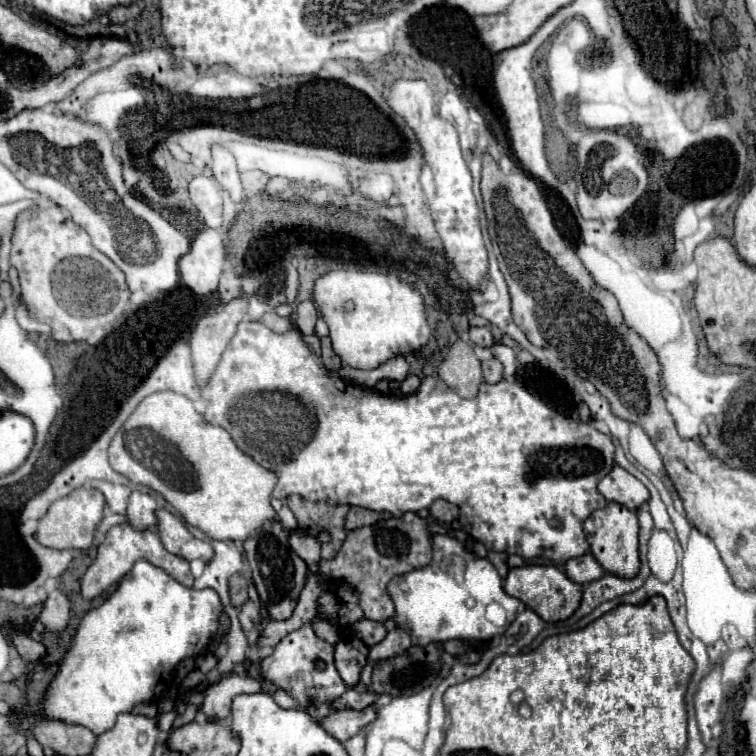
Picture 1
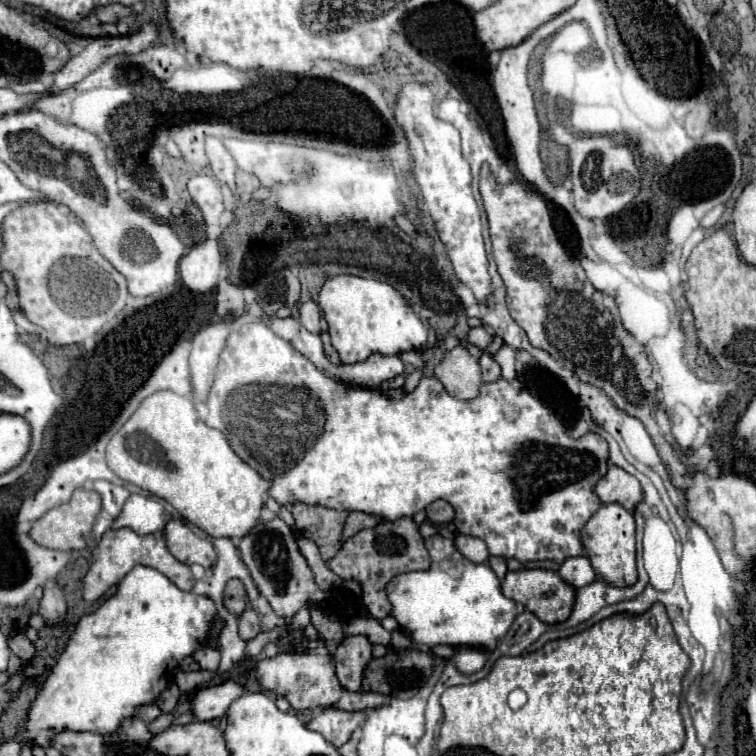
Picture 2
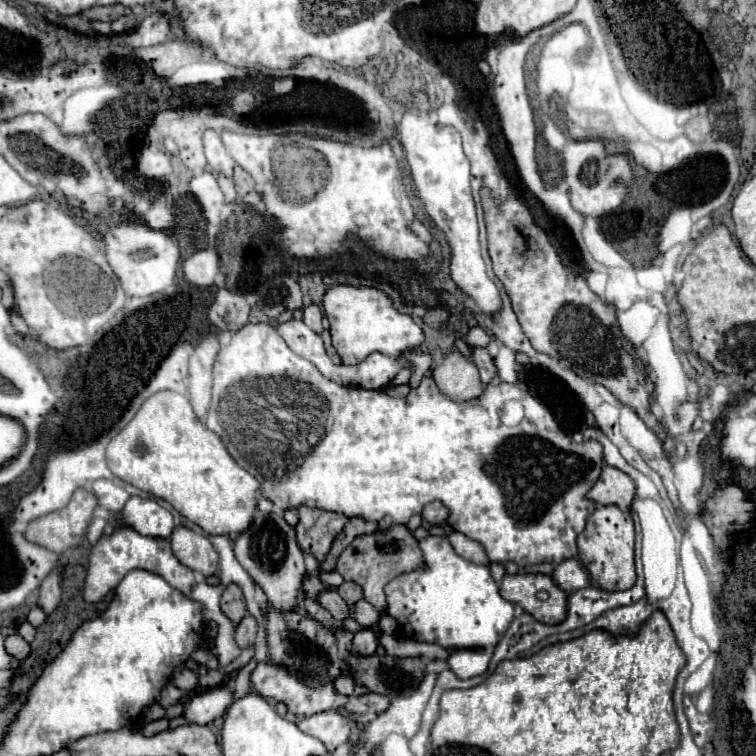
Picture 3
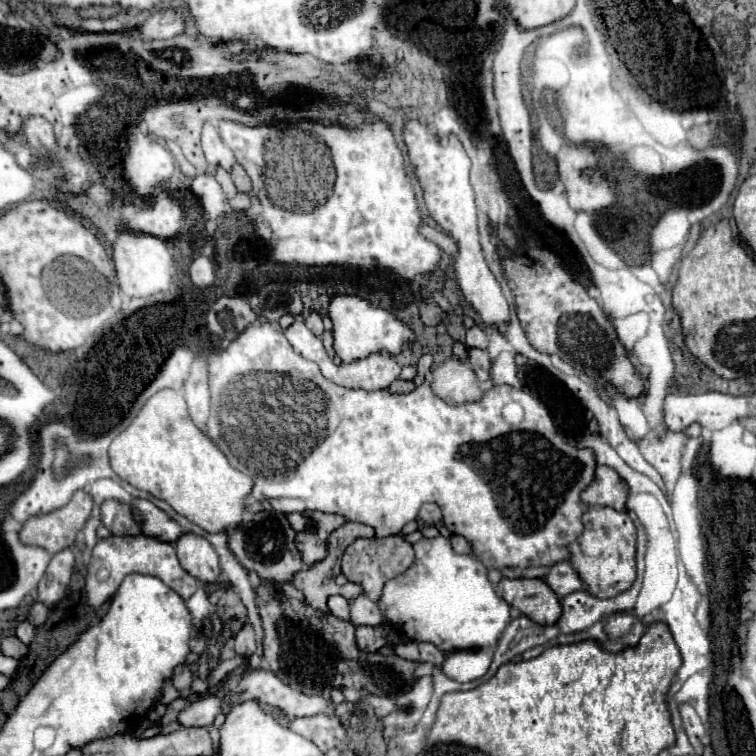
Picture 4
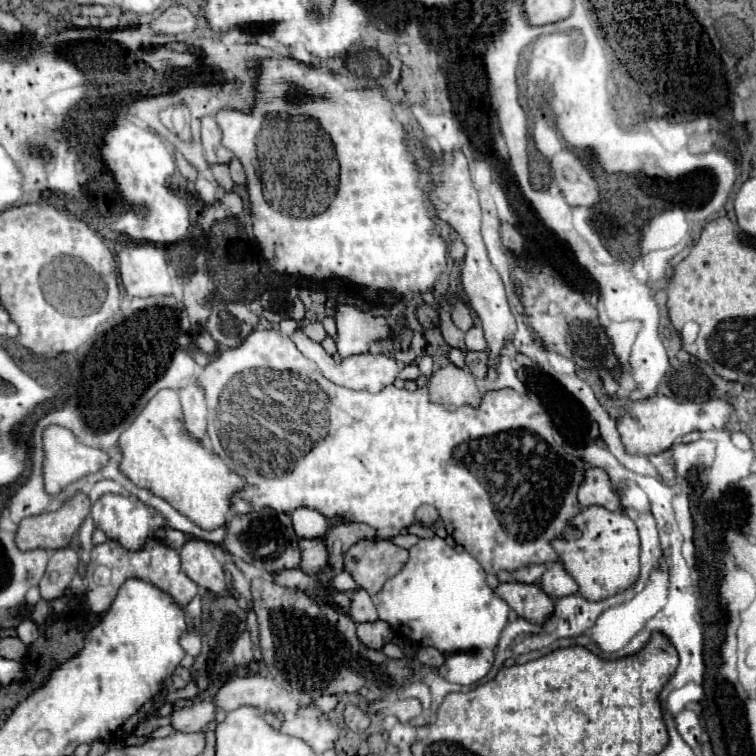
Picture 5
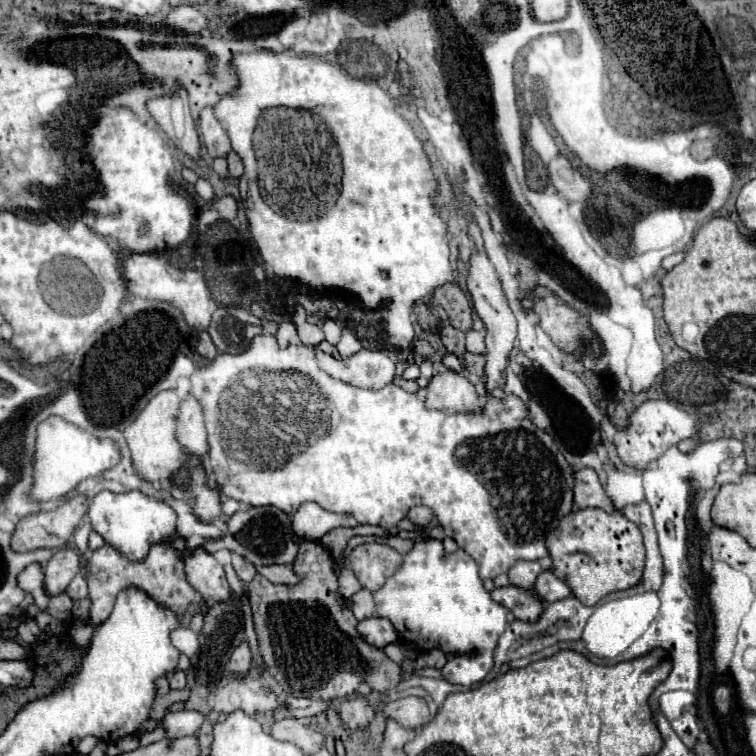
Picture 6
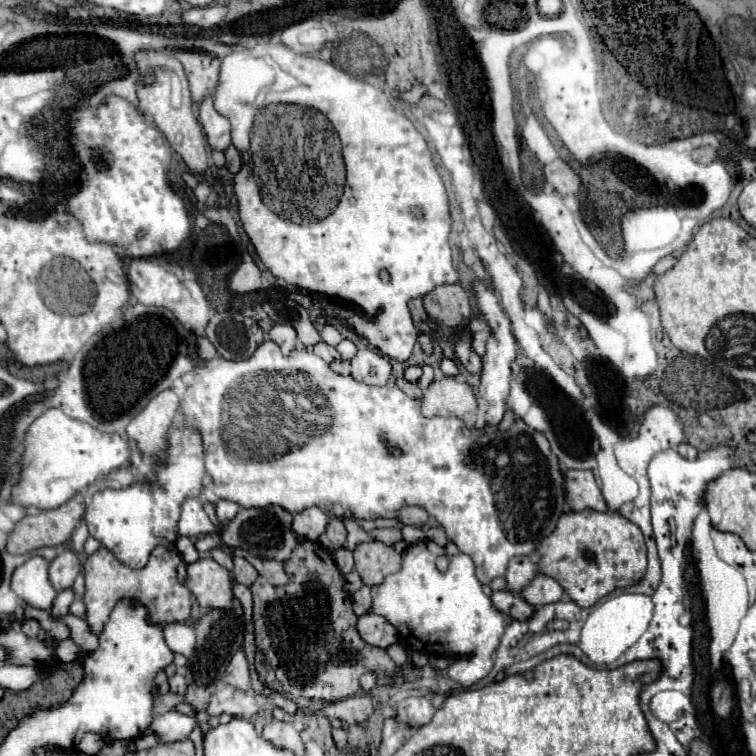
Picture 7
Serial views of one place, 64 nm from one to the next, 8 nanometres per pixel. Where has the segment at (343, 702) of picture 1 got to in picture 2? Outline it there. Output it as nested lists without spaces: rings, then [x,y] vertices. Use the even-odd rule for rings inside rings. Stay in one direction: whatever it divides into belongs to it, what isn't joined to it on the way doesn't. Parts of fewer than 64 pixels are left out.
[[[344,690],[336,708],[348,710],[348,712],[368,710],[368,708],[378,708],[380,704],[384,704],[384,700],[386,698],[380,696],[378,692],[348,692],[348,690]]]

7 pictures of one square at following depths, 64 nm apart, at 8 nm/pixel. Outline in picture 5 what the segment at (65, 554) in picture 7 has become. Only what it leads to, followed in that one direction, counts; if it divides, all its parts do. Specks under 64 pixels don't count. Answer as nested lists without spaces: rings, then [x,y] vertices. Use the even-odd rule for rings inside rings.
[[[72,548],[56,550],[48,562],[46,574],[40,580],[40,596],[46,602],[52,602],[60,596],[64,596],[72,576],[78,568],[78,554]]]

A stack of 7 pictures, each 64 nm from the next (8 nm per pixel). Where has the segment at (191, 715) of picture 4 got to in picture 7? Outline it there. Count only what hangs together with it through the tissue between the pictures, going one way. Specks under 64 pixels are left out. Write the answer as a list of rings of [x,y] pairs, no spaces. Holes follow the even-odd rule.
[[[170,710],[152,720],[150,732],[156,732],[160,736],[160,742],[178,742],[178,740],[186,740],[190,732],[196,728],[196,724],[198,724],[196,716]]]

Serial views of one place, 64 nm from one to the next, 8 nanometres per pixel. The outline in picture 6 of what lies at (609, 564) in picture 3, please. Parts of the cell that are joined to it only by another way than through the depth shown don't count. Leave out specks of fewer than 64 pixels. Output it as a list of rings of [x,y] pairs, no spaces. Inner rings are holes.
[[[602,508],[576,510],[560,520],[560,526],[548,534],[546,546],[552,556],[552,572],[568,582],[572,594],[592,606],[606,594],[632,588],[640,582],[644,570],[642,534],[622,512],[608,514]]]

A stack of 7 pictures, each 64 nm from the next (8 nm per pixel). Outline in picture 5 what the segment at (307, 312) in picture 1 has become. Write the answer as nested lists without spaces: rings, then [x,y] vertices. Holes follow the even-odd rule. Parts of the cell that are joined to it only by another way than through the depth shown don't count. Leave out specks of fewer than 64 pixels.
[[[308,322],[308,324],[304,324],[304,332],[312,338],[312,340],[316,340],[316,342],[320,342],[320,340],[324,340],[324,336],[326,336],[326,332],[324,332],[324,326],[322,326],[322,322]]]

